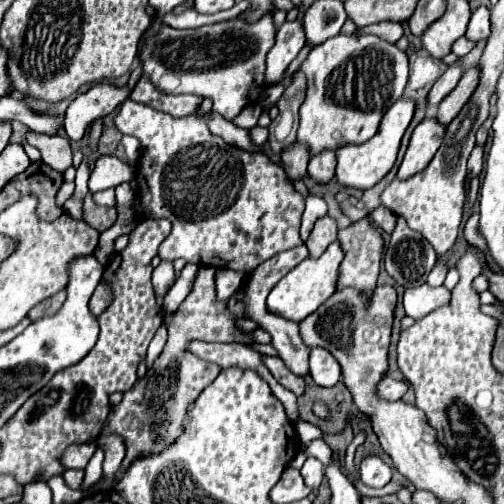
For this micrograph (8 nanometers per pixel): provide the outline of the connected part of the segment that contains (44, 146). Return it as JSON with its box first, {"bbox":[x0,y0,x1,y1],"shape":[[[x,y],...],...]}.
{"bbox":[27,130,73,173],"shape":[[[30,130],[27,142],[40,151],[42,161],[52,169],[63,173],[72,165],[73,153],[67,137],[44,136]]]}

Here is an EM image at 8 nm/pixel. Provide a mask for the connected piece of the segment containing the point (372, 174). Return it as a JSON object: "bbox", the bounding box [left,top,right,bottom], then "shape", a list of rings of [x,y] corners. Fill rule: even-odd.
{"bbox":[336,98,416,190],"shape":[[[400,98],[394,106],[388,108],[388,112],[384,114],[382,124],[380,124],[380,128],[378,128],[378,132],[374,134],[372,140],[362,142],[362,144],[352,144],[352,146],[340,146],[340,150],[336,150],[336,154],[338,154],[336,178],[342,186],[368,190],[390,172],[390,168],[396,162],[400,140],[402,140],[408,124],[414,116],[414,108],[416,108],[416,102],[412,98]]]}

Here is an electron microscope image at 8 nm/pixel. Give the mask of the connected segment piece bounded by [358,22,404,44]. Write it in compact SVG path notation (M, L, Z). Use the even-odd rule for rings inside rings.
M380 22L380 24L372 24L372 26L366 26L366 28L360 28L360 30L358 30L358 34L362 34L362 32L376 34L376 36L384 38L384 40L390 42L390 44L398 42L398 40L402 38L402 34L404 34L402 24L396 24L396 22L384 22L384 24Z

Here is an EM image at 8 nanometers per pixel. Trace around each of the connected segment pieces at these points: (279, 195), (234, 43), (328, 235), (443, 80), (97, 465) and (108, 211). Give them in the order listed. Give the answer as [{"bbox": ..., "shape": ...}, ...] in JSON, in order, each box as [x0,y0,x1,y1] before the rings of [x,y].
[{"bbox":[116,100,304,272],"shape":[[[126,100],[124,106],[120,106],[116,128],[122,134],[136,136],[142,144],[136,174],[140,186],[138,198],[134,200],[134,208],[138,208],[136,214],[146,216],[152,212],[154,218],[168,218],[172,222],[172,232],[160,246],[160,258],[184,258],[186,262],[196,262],[202,266],[250,272],[274,254],[302,244],[298,230],[300,216],[304,212],[304,196],[294,190],[290,178],[284,174],[284,168],[270,162],[266,154],[250,154],[236,146],[228,146],[220,136],[210,134],[202,118],[172,118],[170,114],[132,100]]]},{"bbox":[138,14,276,120],"shape":[[[264,14],[264,18],[258,18],[256,22],[232,18],[194,30],[176,30],[154,20],[150,28],[156,30],[156,36],[144,42],[138,60],[144,64],[144,74],[154,84],[158,84],[158,80],[166,74],[178,76],[180,86],[174,94],[198,94],[202,98],[210,98],[212,112],[226,120],[234,120],[244,106],[254,104],[266,90],[266,54],[274,46],[276,36],[272,14]]]},{"bbox":[306,216,338,256],"shape":[[[324,216],[320,218],[316,224],[314,224],[314,230],[306,242],[308,250],[310,250],[310,256],[322,256],[324,250],[336,240],[336,234],[338,234],[338,226],[336,226],[336,220],[330,218],[330,216]]]},{"bbox":[428,60,464,104],"shape":[[[456,60],[454,64],[450,64],[448,70],[446,70],[446,72],[436,80],[436,84],[432,86],[430,96],[428,96],[428,102],[430,102],[430,104],[440,104],[440,102],[446,98],[446,94],[458,84],[458,80],[462,78],[462,74],[464,74],[464,70],[462,70],[462,66],[460,66],[460,60]]]},{"bbox":[81,448,102,488],"shape":[[[98,448],[96,450],[96,454],[92,456],[92,460],[88,462],[88,466],[86,466],[86,478],[84,478],[84,486],[81,488],[88,488],[88,486],[92,486],[92,484],[96,484],[100,478],[102,478],[102,450]]]},{"bbox":[84,192,116,232],"shape":[[[92,192],[84,196],[84,222],[88,222],[98,232],[108,230],[116,222],[116,208],[100,208],[92,200]]]}]

